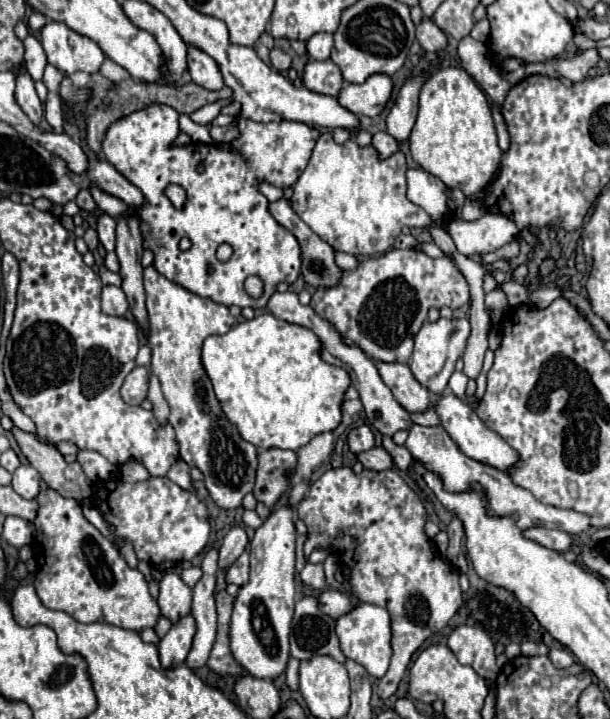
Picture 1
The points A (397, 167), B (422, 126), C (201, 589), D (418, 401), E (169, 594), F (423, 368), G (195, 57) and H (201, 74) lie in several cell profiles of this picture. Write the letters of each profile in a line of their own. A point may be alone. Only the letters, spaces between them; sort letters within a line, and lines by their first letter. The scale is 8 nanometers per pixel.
A
B
C
D
E
F
G H

